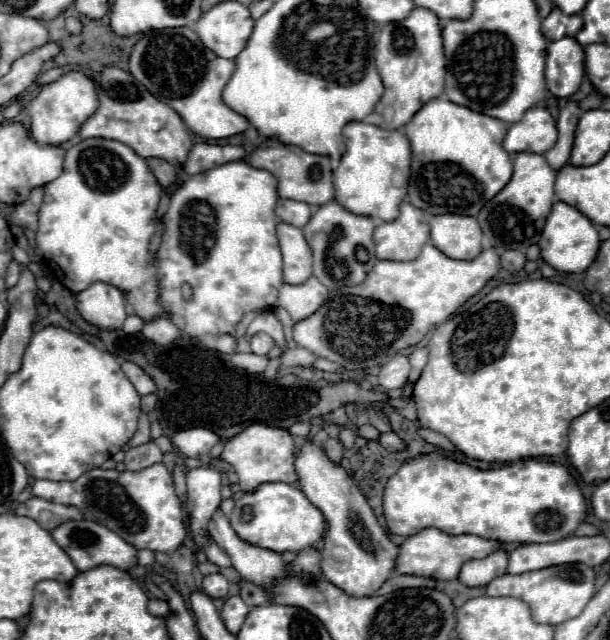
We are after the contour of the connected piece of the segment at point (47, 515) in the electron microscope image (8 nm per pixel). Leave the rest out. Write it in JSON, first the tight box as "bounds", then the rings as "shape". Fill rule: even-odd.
{"bounds":[16,497,82,531],"shape":[[[32,497],[26,503],[20,503],[16,513],[32,517],[46,531],[56,529],[56,525],[62,525],[64,521],[72,521],[72,519],[78,521],[78,519],[82,519],[80,509],[72,509],[70,505],[52,503],[52,501],[44,501],[44,499],[38,499],[38,497]]]}

